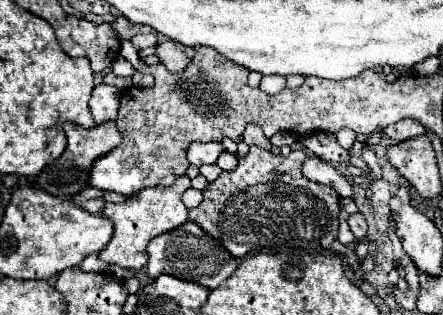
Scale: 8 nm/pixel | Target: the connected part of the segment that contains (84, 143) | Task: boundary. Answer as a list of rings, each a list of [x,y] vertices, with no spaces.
[[[107,121],[103,125],[97,125],[93,129],[83,129],[75,123],[63,123],[63,131],[67,135],[67,149],[65,153],[49,167],[45,167],[39,175],[37,175],[37,183],[43,191],[57,195],[57,197],[73,197],[77,193],[81,193],[87,187],[89,181],[89,167],[103,157],[105,153],[109,153],[111,149],[115,149],[121,143],[121,135],[117,131],[115,121]]]

